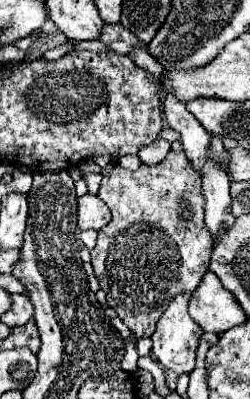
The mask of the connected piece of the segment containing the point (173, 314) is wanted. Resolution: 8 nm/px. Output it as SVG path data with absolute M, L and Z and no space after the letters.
M183 292L181 296L175 296L169 302L167 310L161 314L161 318L157 322L155 334L151 336L151 340L153 340L153 356L159 360L159 364L173 370L175 374L183 374L183 372L193 370L193 366L195 366L195 350L197 350L199 338L203 334L203 330L193 322L193 318L187 312L189 296L191 296L191 292Z

